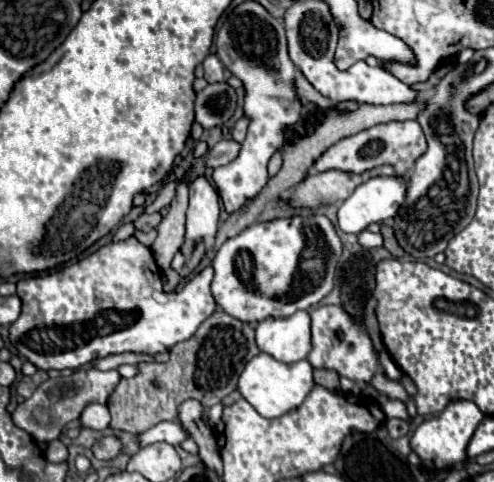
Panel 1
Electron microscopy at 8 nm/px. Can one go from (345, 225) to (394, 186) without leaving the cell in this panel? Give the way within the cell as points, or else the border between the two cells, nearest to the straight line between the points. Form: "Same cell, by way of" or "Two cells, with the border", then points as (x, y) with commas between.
Same cell, by way of (371, 213)

